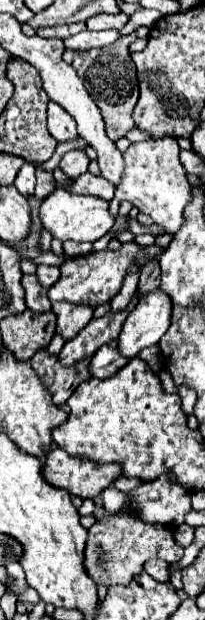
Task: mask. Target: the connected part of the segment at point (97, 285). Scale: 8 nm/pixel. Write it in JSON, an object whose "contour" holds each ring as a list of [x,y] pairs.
{"contour":[[[123,243],[118,251],[98,251],[98,253],[90,253],[84,257],[76,257],[76,259],[68,259],[62,263],[60,271],[60,279],[56,285],[52,285],[48,289],[48,297],[50,301],[70,301],[70,303],[78,303],[78,305],[90,305],[90,307],[98,307],[100,303],[110,301],[122,287],[124,275],[128,271],[128,267],[136,261],[140,267],[146,263],[146,259],[150,255],[160,255],[162,249],[158,247],[140,247],[136,243]]]}

